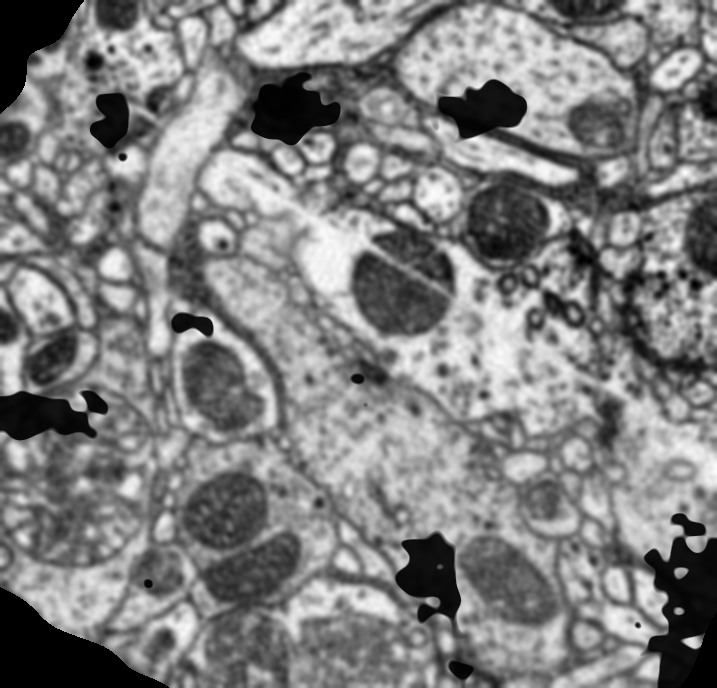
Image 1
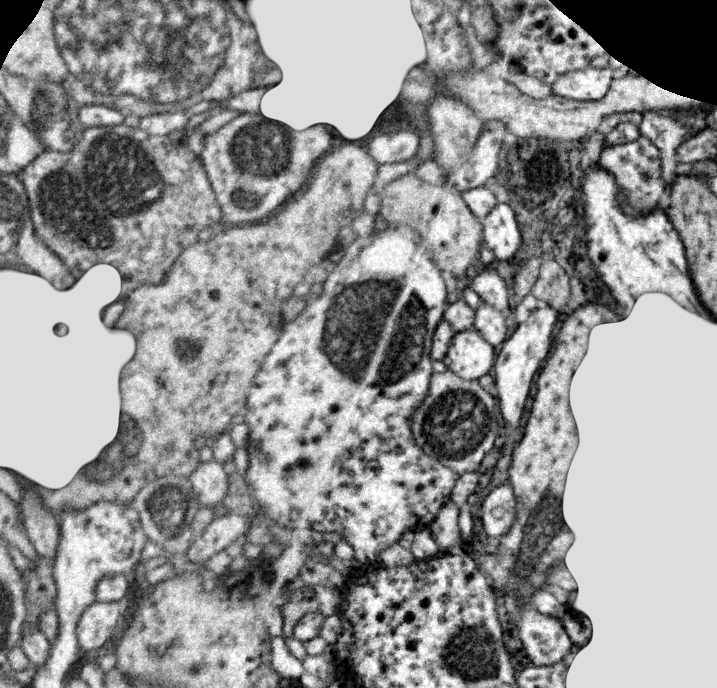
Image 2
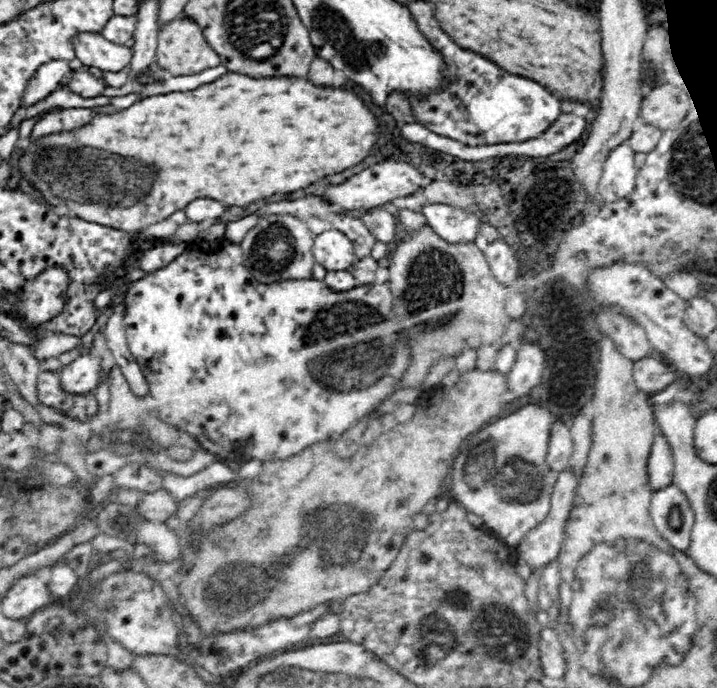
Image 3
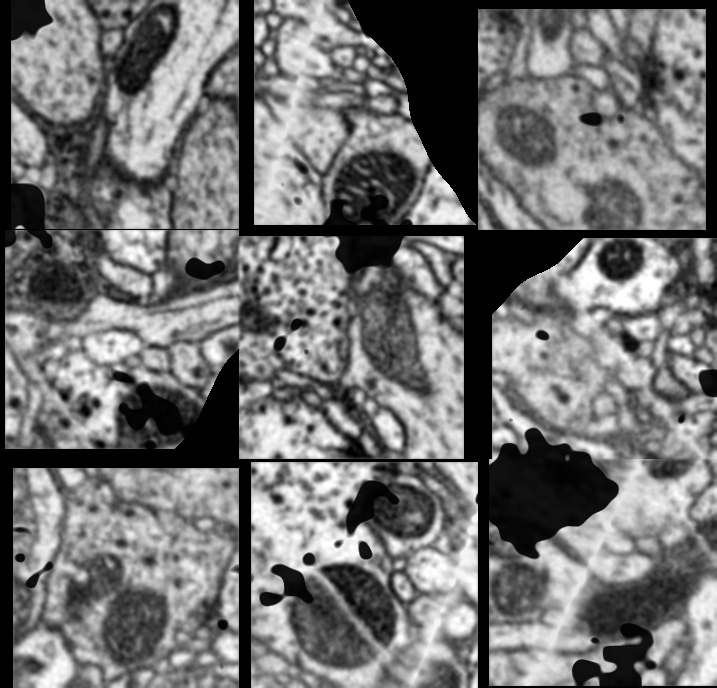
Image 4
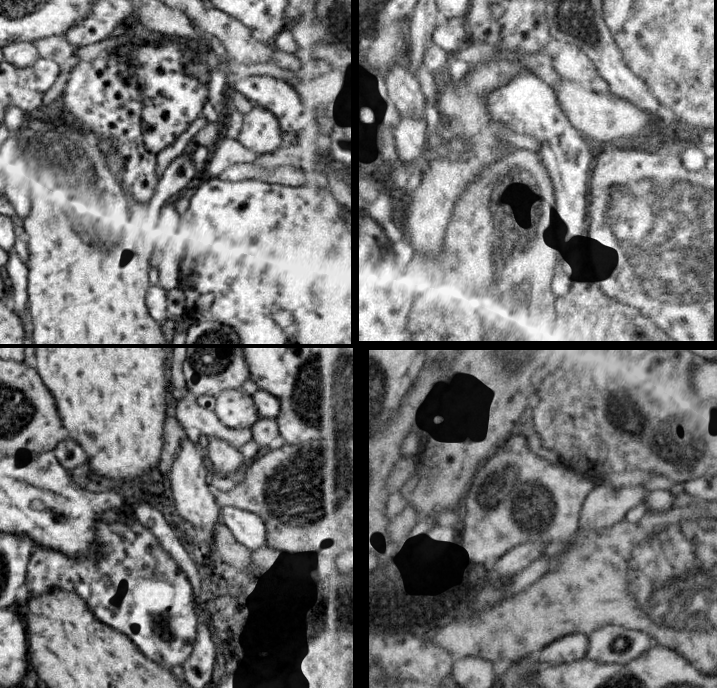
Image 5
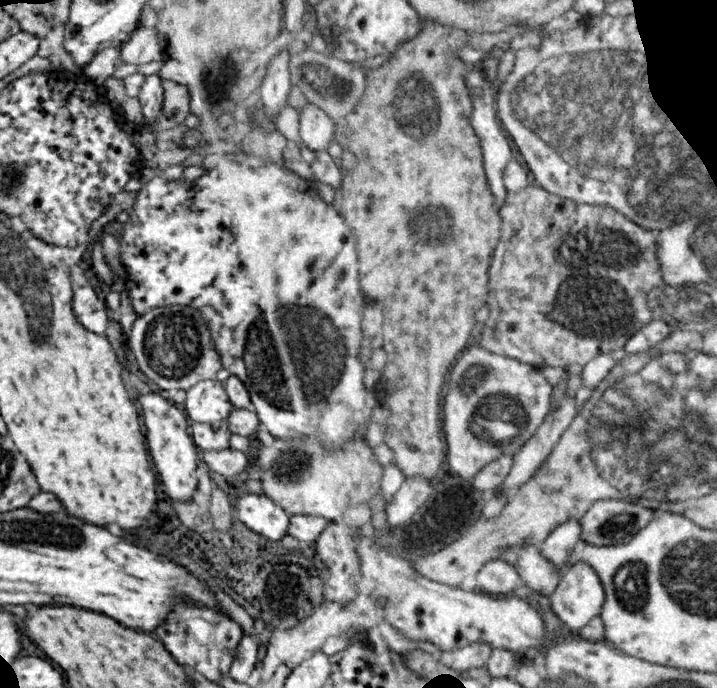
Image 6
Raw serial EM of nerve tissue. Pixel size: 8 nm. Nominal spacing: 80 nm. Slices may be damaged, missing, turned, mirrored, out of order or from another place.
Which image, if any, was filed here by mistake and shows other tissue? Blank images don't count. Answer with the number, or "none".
none

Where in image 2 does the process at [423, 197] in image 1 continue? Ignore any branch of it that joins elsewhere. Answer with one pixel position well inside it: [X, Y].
[469, 355]

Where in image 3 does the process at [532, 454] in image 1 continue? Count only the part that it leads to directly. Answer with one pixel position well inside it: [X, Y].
[155, 507]

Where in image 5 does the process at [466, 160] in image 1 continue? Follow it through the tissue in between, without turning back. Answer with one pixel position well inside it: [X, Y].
[193, 504]

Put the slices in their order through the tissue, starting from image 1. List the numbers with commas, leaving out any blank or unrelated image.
1, 2, 6, 4, 3, 5

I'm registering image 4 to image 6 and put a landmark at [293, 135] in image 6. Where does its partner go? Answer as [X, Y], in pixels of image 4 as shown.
[611, 44]

